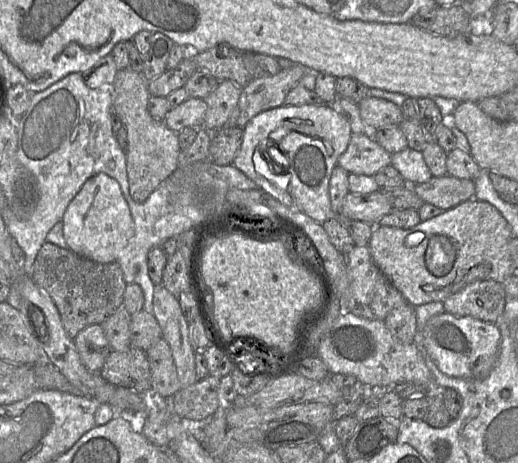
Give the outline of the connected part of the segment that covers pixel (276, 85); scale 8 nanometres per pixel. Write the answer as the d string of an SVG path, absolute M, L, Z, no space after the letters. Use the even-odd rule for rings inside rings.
M293 64L275 75L252 79L241 89L237 107L223 127L244 128L259 113L284 105L287 93L306 72L307 69L302 65Z

